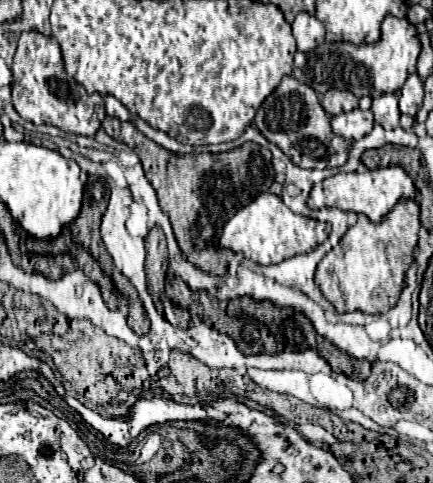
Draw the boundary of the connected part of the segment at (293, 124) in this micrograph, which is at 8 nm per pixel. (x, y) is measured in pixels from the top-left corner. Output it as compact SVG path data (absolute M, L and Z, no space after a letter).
M286 75L280 87L266 97L260 105L254 123L262 131L262 135L278 145L294 165L304 169L332 169L342 167L348 159L350 145L344 137L336 135L330 127L330 117L322 109L318 95L306 83L300 83L292 75Z

